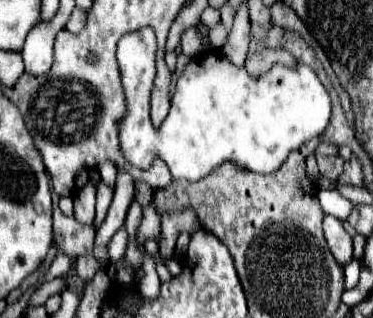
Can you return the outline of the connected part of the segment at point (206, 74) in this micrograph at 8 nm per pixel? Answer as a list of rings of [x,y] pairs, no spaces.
[[[215,51],[205,53],[203,61],[191,61],[185,67],[183,75],[177,81],[177,89],[171,97],[169,115],[165,117],[161,127],[155,127],[149,117],[151,89],[145,83],[145,67],[141,73],[131,71],[127,83],[123,81],[123,87],[125,87],[127,111],[125,117],[119,121],[119,145],[125,159],[137,169],[149,169],[155,157],[159,157],[167,163],[173,179],[185,179],[185,181],[203,179],[223,161],[233,161],[249,171],[271,173],[283,163],[283,159],[287,159],[291,151],[297,151],[305,141],[319,137],[325,131],[331,117],[329,93],[321,85],[315,71],[309,69],[307,65],[297,65],[295,69],[289,69],[277,63],[269,69],[267,75],[253,79],[245,71],[245,67],[235,67],[219,59]]]

